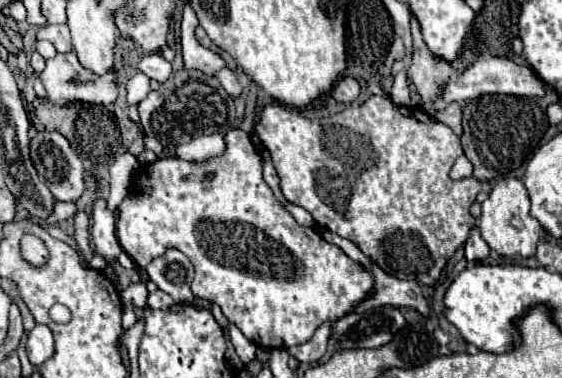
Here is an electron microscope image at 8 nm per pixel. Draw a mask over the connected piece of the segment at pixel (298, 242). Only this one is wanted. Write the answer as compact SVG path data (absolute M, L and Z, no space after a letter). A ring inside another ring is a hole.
M232 128L226 132L224 136L224 142L226 142L226 150L224 154L220 156L214 156L210 160L204 160L204 162L186 162L182 158L162 158L162 162L158 164L152 164L152 166L146 166L142 170L138 170L136 174L132 174L132 184L128 188L128 196L122 200L122 204L118 206L118 220L116 220L116 232L118 232L118 240L120 240L120 246L126 250L128 256L132 256L132 260L138 264L138 266L146 266L150 260L154 260L156 256L164 254L168 248L176 248L180 250L182 254L188 256L188 260L194 264L194 270L196 270L196 276L194 276L194 286L192 286L192 294L198 296L198 298L206 298L210 300L212 304L220 306L222 308L222 314L228 318L230 324L234 324L248 340L254 340L258 344L258 348L268 348L268 350L274 350L274 348L288 348L292 344L300 344L300 342L306 342L312 338L314 330L318 324L322 324L324 320L332 320L332 318L340 318L344 314L348 314L360 300L364 300L368 296L368 292L372 290L374 286L374 280L372 280L372 274L366 272L358 262L350 260L338 246L326 242L318 232L314 232L312 228L304 228L300 226L292 214L276 200L274 192L268 188L268 184L264 184L262 180L262 158L260 154L254 150L252 142L250 142L250 136L240 130L240 128ZM212 172L214 178L210 182L206 182L206 174Z

